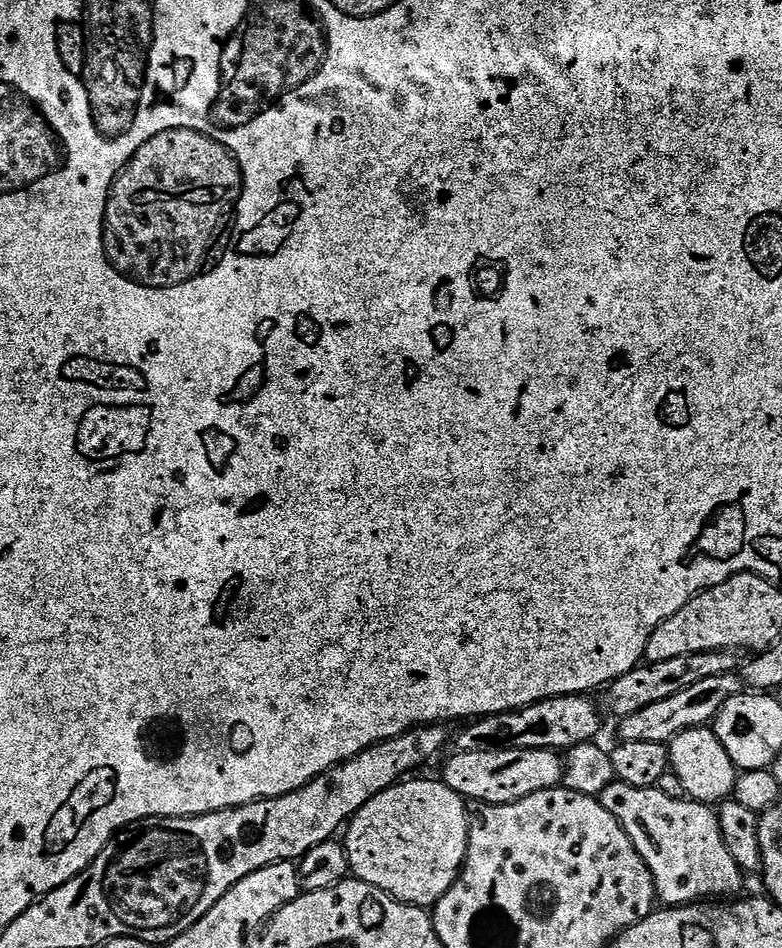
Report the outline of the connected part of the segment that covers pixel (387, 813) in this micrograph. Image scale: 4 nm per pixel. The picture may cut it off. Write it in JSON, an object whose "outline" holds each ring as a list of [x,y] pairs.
{"outline":[[[405,778],[382,790],[382,794],[370,798],[370,802],[366,802],[366,806],[362,806],[362,810],[355,812],[348,821],[342,843],[348,855],[351,875],[355,879],[372,884],[403,904],[414,904],[428,910],[440,901],[442,894],[446,894],[446,890],[450,890],[460,876],[468,845],[470,808],[464,797],[450,790],[443,779],[412,779],[416,778]]]}

